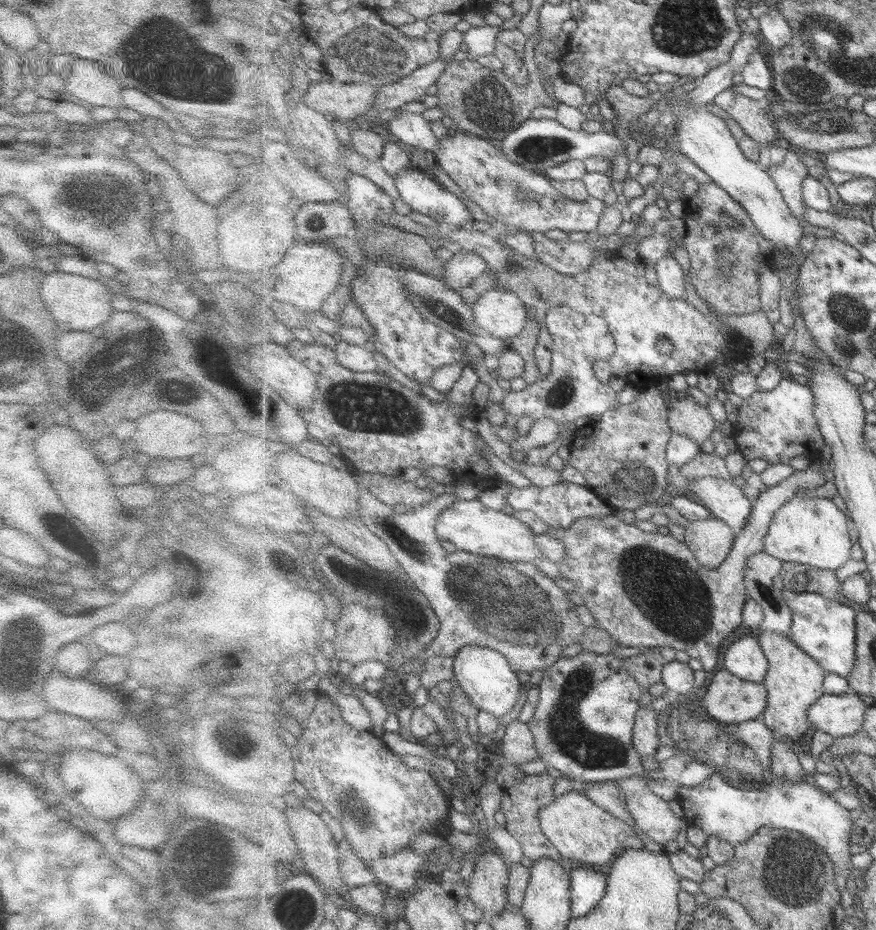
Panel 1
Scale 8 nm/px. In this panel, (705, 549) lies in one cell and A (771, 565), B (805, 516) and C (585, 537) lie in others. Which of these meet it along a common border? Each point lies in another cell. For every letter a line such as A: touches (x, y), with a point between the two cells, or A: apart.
A: apart
B: apart
C: touches (701, 563)

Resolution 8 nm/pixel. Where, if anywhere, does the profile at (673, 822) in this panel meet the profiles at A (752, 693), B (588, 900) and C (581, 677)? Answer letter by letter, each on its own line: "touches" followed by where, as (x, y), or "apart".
A: apart
B: apart
C: touches (632, 777)

